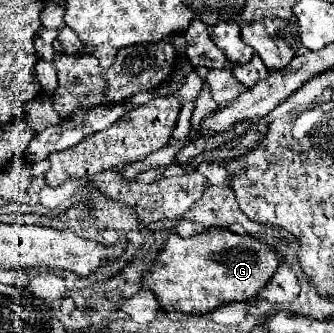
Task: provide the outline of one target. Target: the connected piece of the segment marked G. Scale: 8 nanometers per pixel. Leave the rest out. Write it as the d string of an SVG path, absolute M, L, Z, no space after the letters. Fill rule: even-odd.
M208 227L194 237L182 239L170 235L162 245L160 253L152 261L146 277L142 279L144 289L152 291L164 311L182 311L190 315L204 315L218 305L232 301L248 301L270 281L280 265L280 257L262 241L250 235L236 235L222 227ZM182 251L188 255L188 271L192 275L182 277Z

